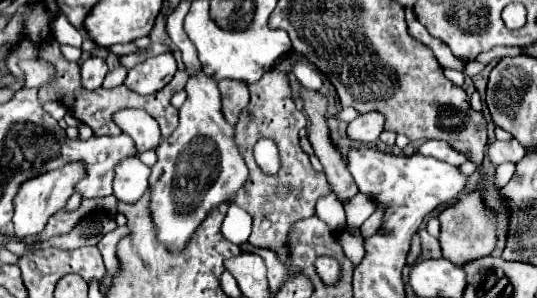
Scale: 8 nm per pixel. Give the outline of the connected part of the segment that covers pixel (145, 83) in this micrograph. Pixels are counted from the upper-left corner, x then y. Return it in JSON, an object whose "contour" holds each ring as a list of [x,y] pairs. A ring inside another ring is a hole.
{"contour":[[[162,53],[156,57],[146,59],[144,63],[138,63],[128,71],[126,87],[140,95],[150,95],[160,91],[164,85],[170,83],[170,79],[176,73],[176,61],[174,55]]]}

